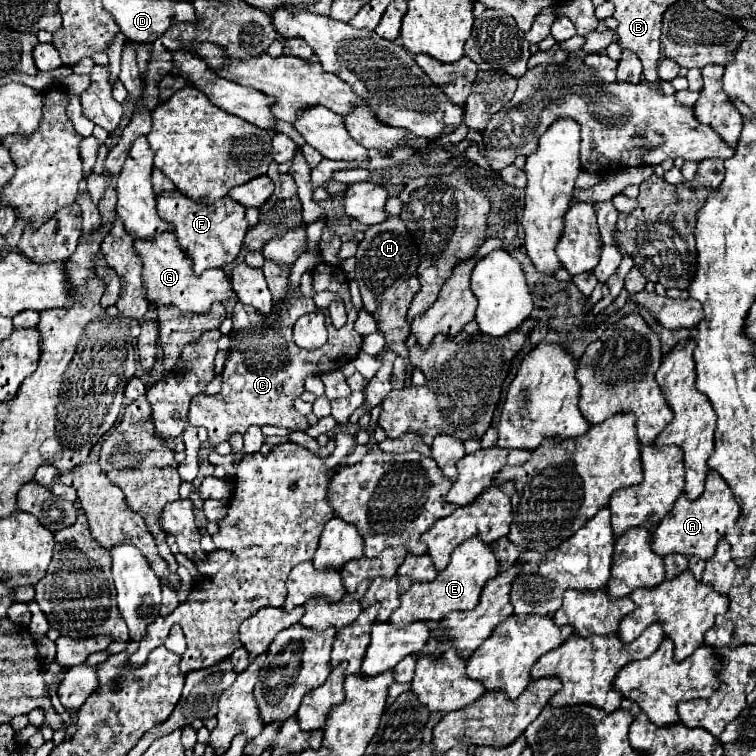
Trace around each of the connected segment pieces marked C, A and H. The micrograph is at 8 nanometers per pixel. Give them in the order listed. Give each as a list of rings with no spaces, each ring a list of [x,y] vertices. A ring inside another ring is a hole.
[[[266,262],[262,266],[268,287],[273,295],[272,312],[264,316],[258,314],[252,306],[236,304],[232,312],[232,322],[234,328],[230,332],[230,358],[226,360],[224,366],[224,384],[222,390],[216,396],[206,396],[198,394],[190,402],[190,412],[188,412],[188,422],[192,426],[204,426],[208,430],[208,442],[212,446],[224,442],[232,432],[244,434],[248,426],[276,426],[276,428],[288,428],[296,432],[306,432],[310,428],[308,420],[294,408],[294,400],[300,398],[304,392],[304,380],[308,374],[324,374],[332,370],[340,370],[344,364],[352,362],[362,346],[360,334],[354,330],[354,318],[356,318],[356,308],[350,300],[350,290],[348,290],[348,278],[346,272],[340,266],[332,266],[326,262],[320,262],[314,268],[314,290],[330,290],[336,292],[348,312],[348,322],[342,328],[334,328],[330,316],[326,316],[326,328],[328,328],[328,342],[318,348],[318,350],[304,350],[298,348],[292,342],[292,326],[294,322],[308,312],[316,312],[316,304],[312,298],[302,298],[299,288],[294,291],[294,297],[286,302],[285,295],[290,268],[286,270],[280,268],[274,262]],[[274,312],[279,316],[276,318]]]
[[[710,470],[708,476],[706,476],[706,488],[704,488],[700,498],[690,500],[686,496],[686,492],[680,494],[680,498],[676,500],[670,514],[654,530],[652,548],[660,556],[680,552],[680,554],[686,554],[686,556],[694,554],[702,560],[708,560],[714,554],[716,542],[724,536],[726,528],[736,522],[738,516],[740,516],[740,506],[732,498],[730,486],[724,482],[724,478],[720,478],[720,474],[716,470]]]
[[[390,216],[384,222],[370,226],[364,232],[364,240],[358,244],[356,252],[356,282],[360,286],[364,308],[378,322],[378,330],[384,332],[386,344],[392,346],[392,350],[402,358],[408,358],[404,342],[410,336],[406,312],[412,302],[412,296],[420,290],[418,288],[420,282],[416,276],[416,262],[418,262],[416,246],[408,236],[406,226],[396,216]]]

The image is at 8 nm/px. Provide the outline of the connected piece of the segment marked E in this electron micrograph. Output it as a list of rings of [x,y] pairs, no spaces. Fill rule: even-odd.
[[[472,536],[464,540],[452,552],[450,564],[432,582],[414,582],[404,594],[400,594],[400,606],[392,612],[390,622],[404,626],[414,620],[442,620],[452,610],[472,610],[478,604],[482,586],[498,574],[498,560],[492,544]]]

